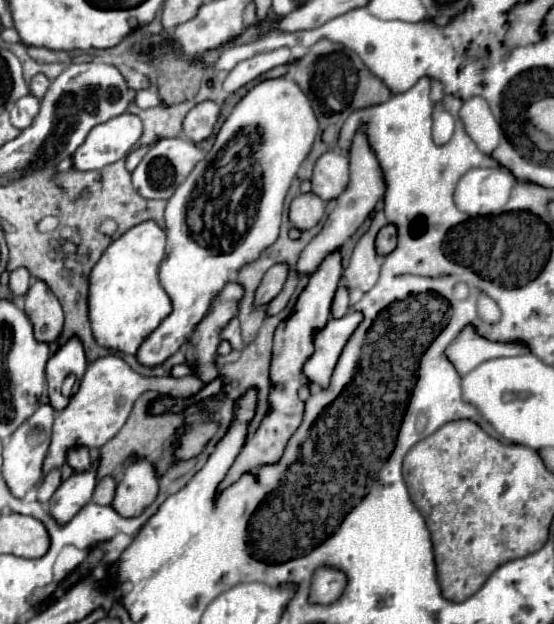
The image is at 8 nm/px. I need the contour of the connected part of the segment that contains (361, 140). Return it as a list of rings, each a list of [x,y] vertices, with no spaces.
[[[360,128],[356,130],[354,134],[354,140],[350,144],[350,180],[348,180],[348,186],[344,188],[344,192],[336,198],[336,208],[332,210],[332,214],[328,216],[322,232],[306,246],[304,254],[300,256],[300,262],[296,266],[298,274],[312,274],[312,270],[316,270],[316,266],[322,262],[322,258],[326,254],[330,254],[332,250],[340,248],[356,230],[358,226],[368,218],[368,214],[374,210],[376,202],[384,196],[384,190],[386,190],[386,182],[384,182],[384,172],[382,172],[382,166],[376,158],[376,154],[372,152],[370,148],[370,142],[368,142],[368,134]]]

